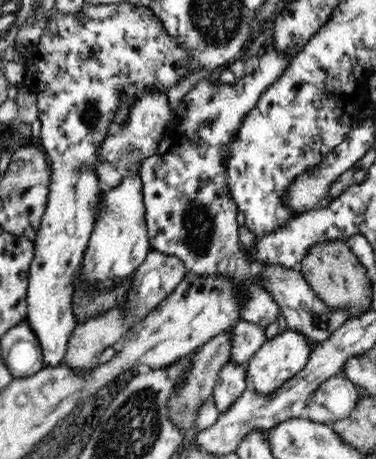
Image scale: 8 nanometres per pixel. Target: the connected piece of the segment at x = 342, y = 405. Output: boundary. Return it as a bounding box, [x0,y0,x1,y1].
[309,371,359,422]

